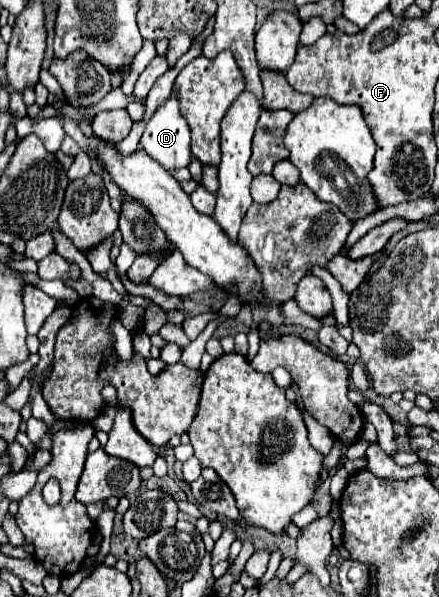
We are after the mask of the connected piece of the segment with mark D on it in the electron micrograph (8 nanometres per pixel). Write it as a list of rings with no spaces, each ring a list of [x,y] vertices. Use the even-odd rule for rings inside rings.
[[[174,94],[166,104],[158,106],[156,114],[146,124],[140,144],[168,172],[186,168],[190,164],[190,130],[186,120],[180,116]]]

